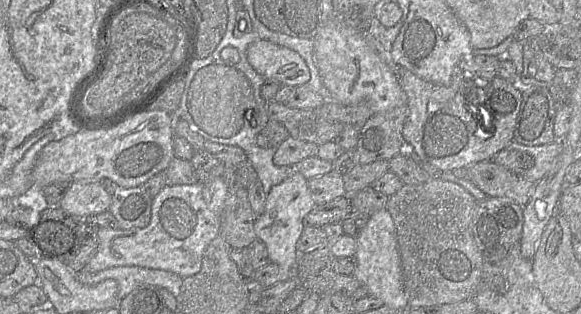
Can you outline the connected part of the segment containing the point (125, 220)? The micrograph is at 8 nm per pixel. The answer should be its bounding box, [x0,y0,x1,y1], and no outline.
[101,180,153,228]

